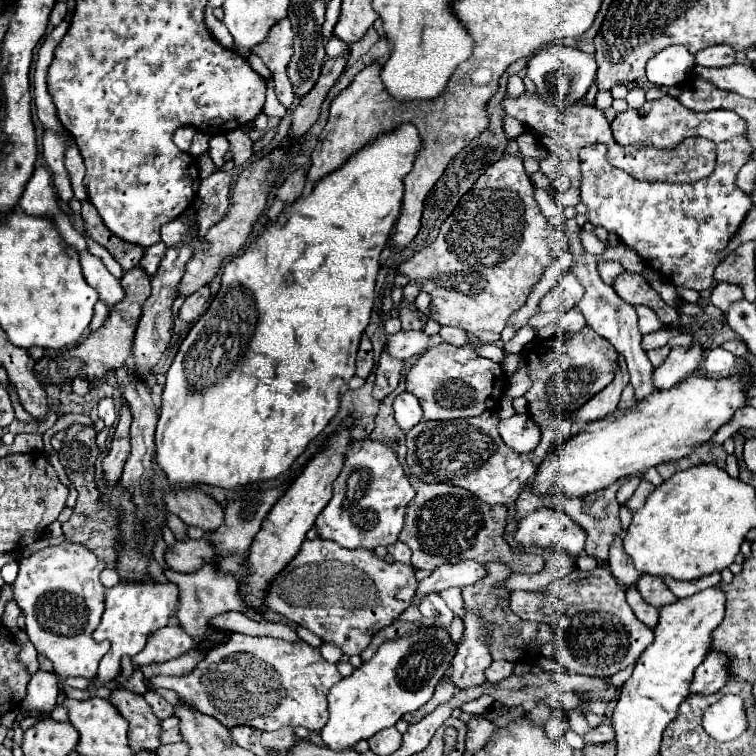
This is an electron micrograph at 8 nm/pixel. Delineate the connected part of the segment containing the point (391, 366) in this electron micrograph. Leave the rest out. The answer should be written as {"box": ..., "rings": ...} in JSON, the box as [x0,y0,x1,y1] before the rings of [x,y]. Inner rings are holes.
{"box":[374,350,404,400],"rings":[[[386,350],[382,352],[380,362],[378,362],[378,370],[376,370],[376,386],[374,386],[376,400],[382,400],[398,386],[398,382],[402,378],[402,368],[404,368],[402,360],[390,356]]]}

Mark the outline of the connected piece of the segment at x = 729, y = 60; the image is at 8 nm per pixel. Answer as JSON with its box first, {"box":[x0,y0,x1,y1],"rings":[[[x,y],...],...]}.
{"box":[694,46,736,68],"rings":[[[714,46],[714,48],[704,48],[702,52],[694,54],[694,60],[698,66],[706,66],[706,68],[726,68],[730,64],[734,64],[736,52],[732,48],[726,46]]]}

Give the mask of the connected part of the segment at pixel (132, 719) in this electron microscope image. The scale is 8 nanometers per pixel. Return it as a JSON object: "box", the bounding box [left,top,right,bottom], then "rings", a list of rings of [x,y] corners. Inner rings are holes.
{"box":[110,690,160,752],"rings":[[[112,690],[110,702],[118,708],[118,712],[130,722],[128,742],[134,752],[138,750],[156,750],[160,746],[160,718],[154,716],[150,704],[144,696],[128,690]]]}

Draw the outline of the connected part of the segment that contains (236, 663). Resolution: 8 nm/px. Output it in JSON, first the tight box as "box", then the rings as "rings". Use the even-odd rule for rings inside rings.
{"box":[150,632,342,732],"rings":[[[228,632],[224,642],[214,644],[192,672],[150,678],[154,686],[178,692],[180,702],[206,716],[214,716],[226,728],[252,726],[268,732],[284,726],[320,730],[328,720],[326,696],[340,680],[342,674],[336,664],[324,660],[318,648],[302,640],[286,642],[238,632]]]}

